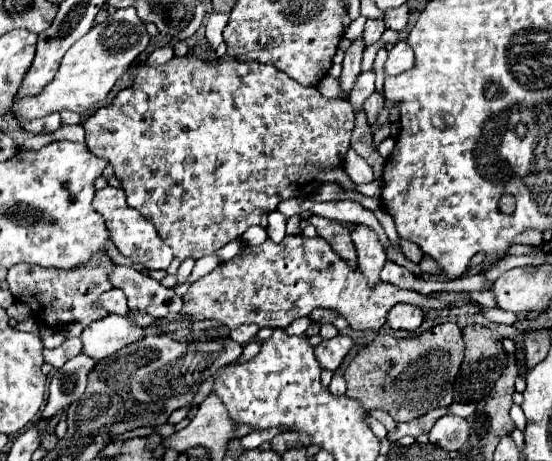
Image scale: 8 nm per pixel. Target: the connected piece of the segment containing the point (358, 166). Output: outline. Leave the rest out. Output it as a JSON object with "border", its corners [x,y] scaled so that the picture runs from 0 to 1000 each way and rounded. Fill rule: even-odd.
{"border":[[[636,321],[625,338],[625,373],[629,382],[643,395],[643,399],[661,399],[661,395],[672,395],[676,390],[676,369],[672,360],[665,356],[661,343],[647,338],[647,330]]]}

